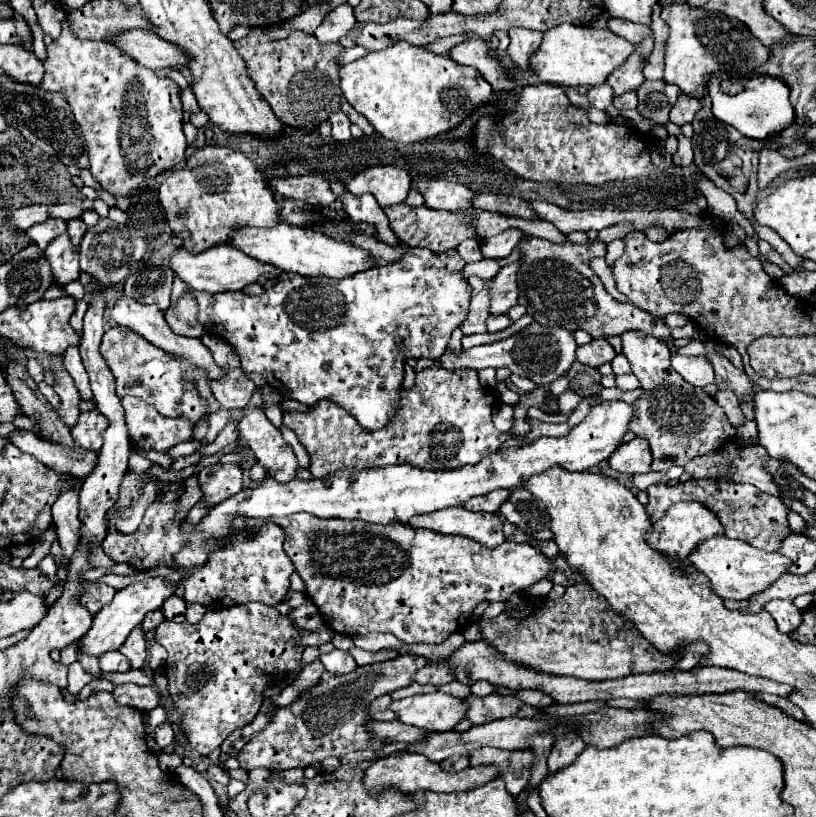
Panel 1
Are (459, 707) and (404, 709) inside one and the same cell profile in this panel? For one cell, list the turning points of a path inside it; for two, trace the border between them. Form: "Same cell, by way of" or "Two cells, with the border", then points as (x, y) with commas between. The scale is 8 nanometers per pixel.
Same cell, by way of (431, 710)

